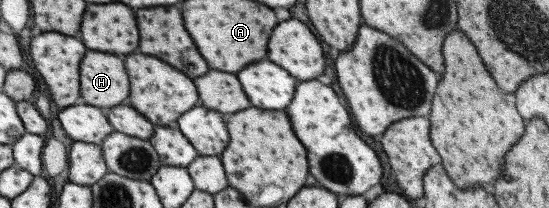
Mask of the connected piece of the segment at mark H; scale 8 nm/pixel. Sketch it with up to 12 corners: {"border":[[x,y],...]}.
{"border":[[87,51],[81,97],[113,107],[129,93],[123,61]]}

